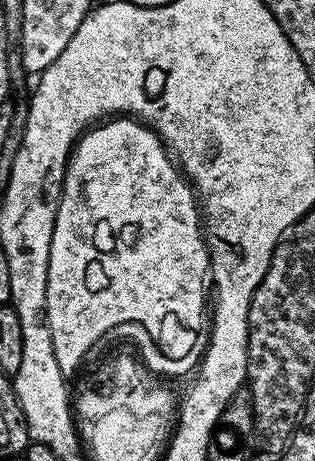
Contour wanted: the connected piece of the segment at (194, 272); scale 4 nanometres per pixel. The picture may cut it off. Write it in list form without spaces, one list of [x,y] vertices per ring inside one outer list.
[[[124,114],[116,118],[106,118],[90,127],[87,131],[81,135],[81,139],[77,141],[73,146],[73,151],[69,154],[69,162],[65,166],[65,181],[61,183],[61,201],[57,207],[57,217],[55,218],[55,230],[53,231],[53,237],[51,238],[51,254],[49,255],[49,265],[47,266],[47,302],[45,303],[45,320],[49,323],[49,329],[51,330],[51,346],[55,346],[55,362],[59,362],[59,370],[66,376],[66,378],[73,378],[82,371],[83,361],[85,355],[92,353],[98,342],[103,339],[107,333],[115,326],[120,324],[138,324],[143,330],[147,330],[147,338],[149,344],[155,346],[155,344],[165,344],[165,349],[161,352],[160,363],[166,368],[178,368],[182,364],[191,362],[191,358],[197,357],[197,354],[201,350],[201,292],[207,287],[207,277],[210,275],[209,270],[209,248],[205,244],[205,234],[203,231],[203,221],[201,219],[201,209],[199,207],[199,201],[197,193],[190,181],[183,175],[180,167],[171,159],[171,153],[166,148],[161,137],[153,131],[150,125],[142,122],[137,118],[130,118]]]

